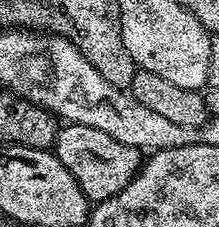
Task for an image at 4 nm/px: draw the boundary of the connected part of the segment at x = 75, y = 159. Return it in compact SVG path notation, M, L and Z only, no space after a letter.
M76 121L67 122L59 130L52 150L64 165L64 169L68 169L72 177L76 177L80 189L91 204L120 193L120 189L124 189L138 174L138 169L144 162L143 152L139 148L124 145L116 141L116 137L108 137L108 133L100 133L100 129L92 129Z

